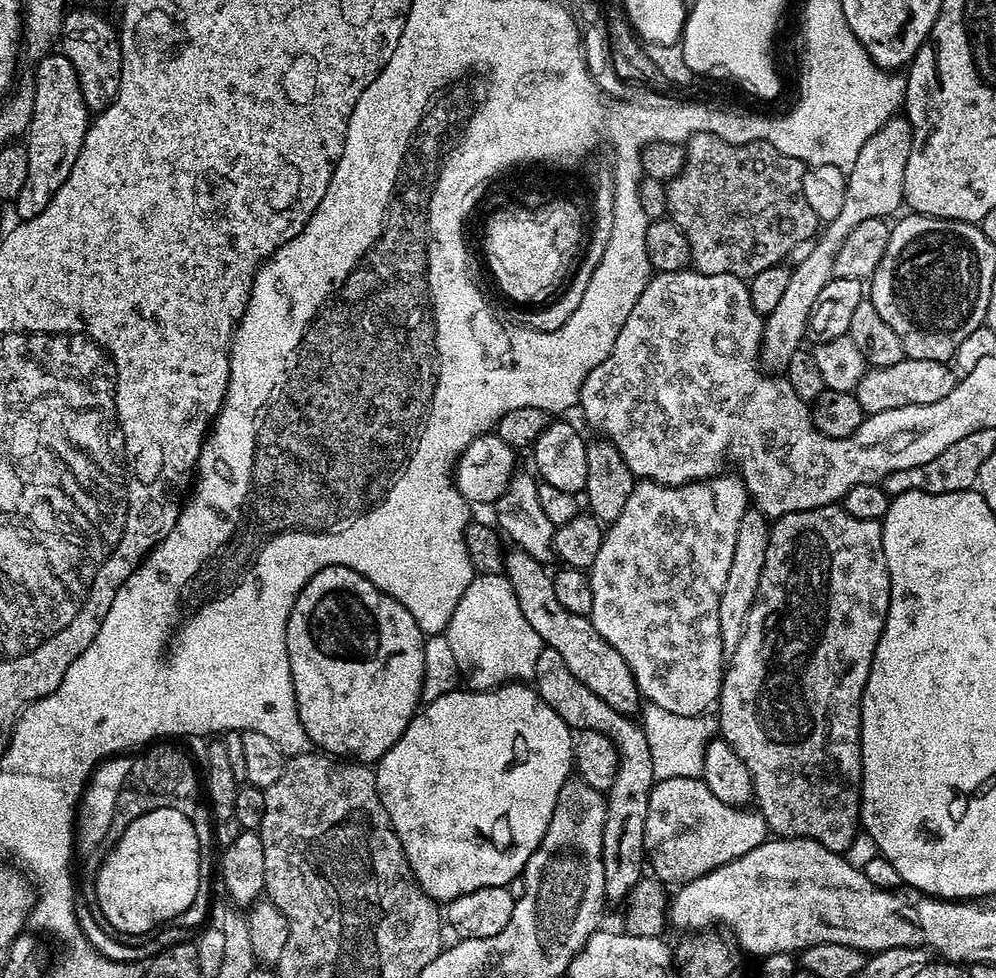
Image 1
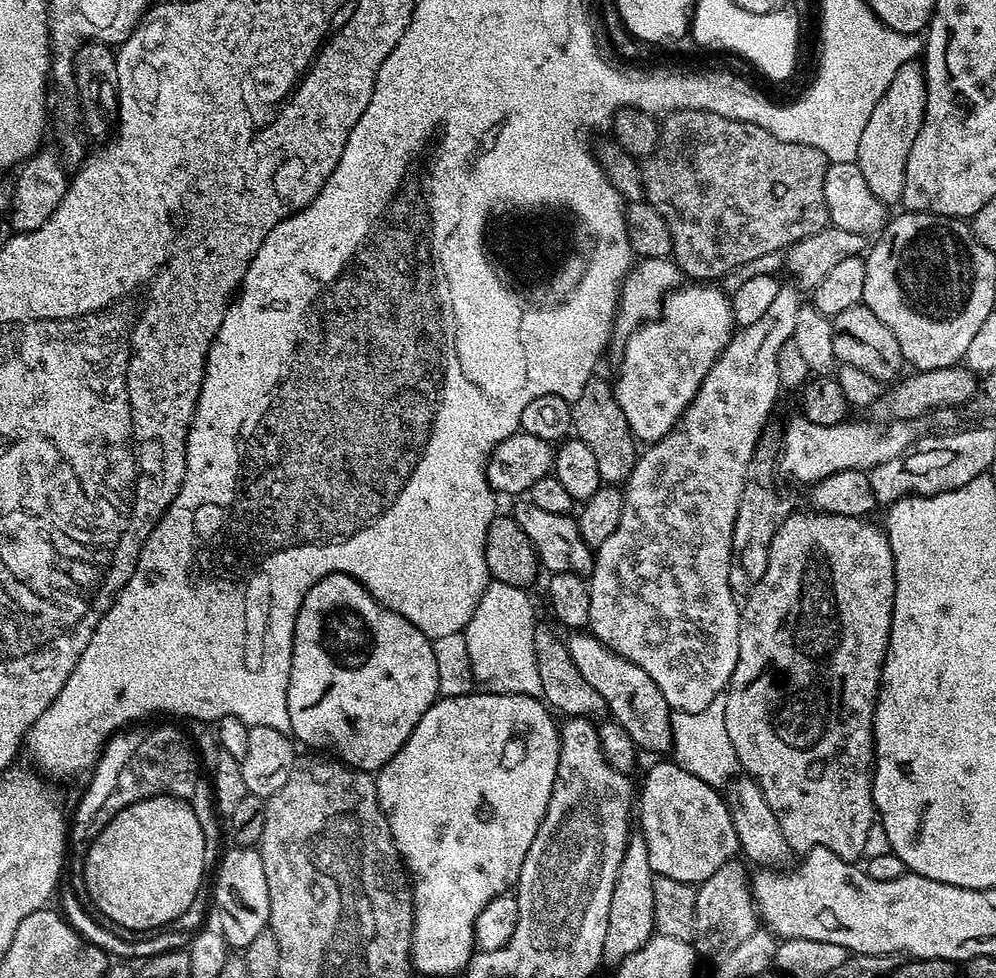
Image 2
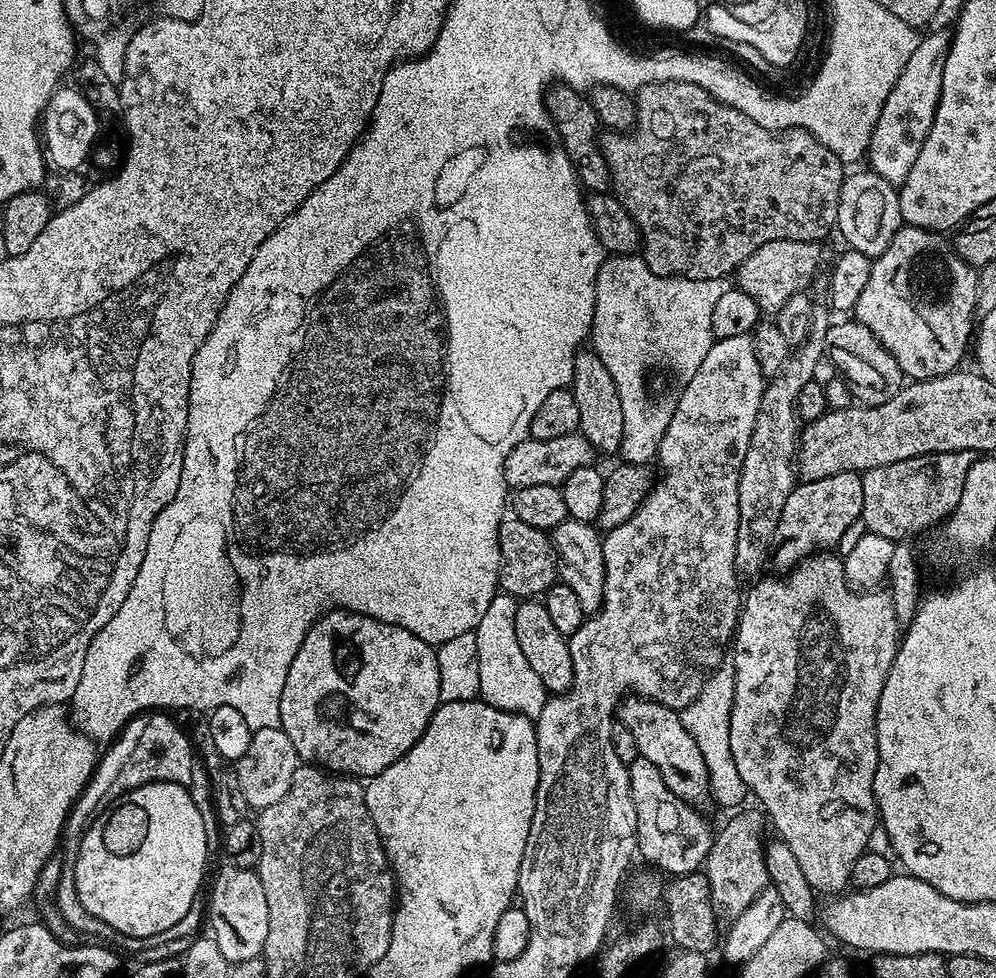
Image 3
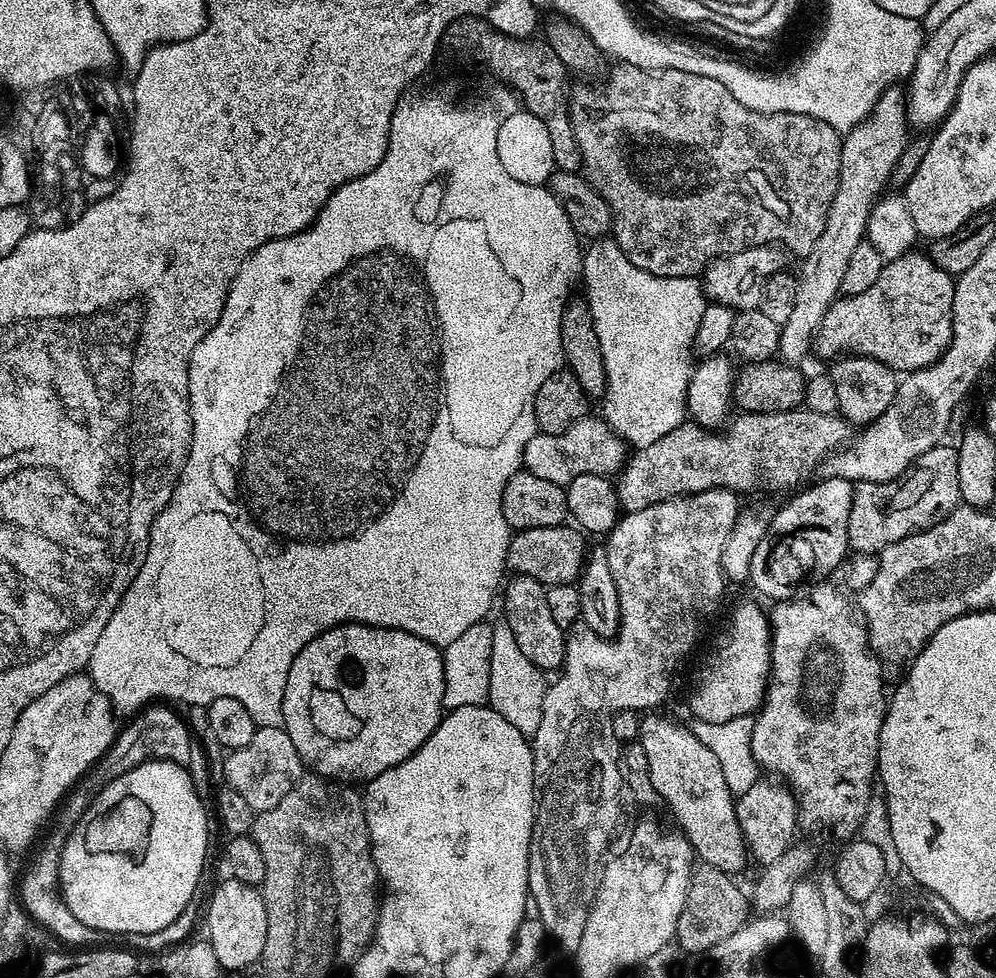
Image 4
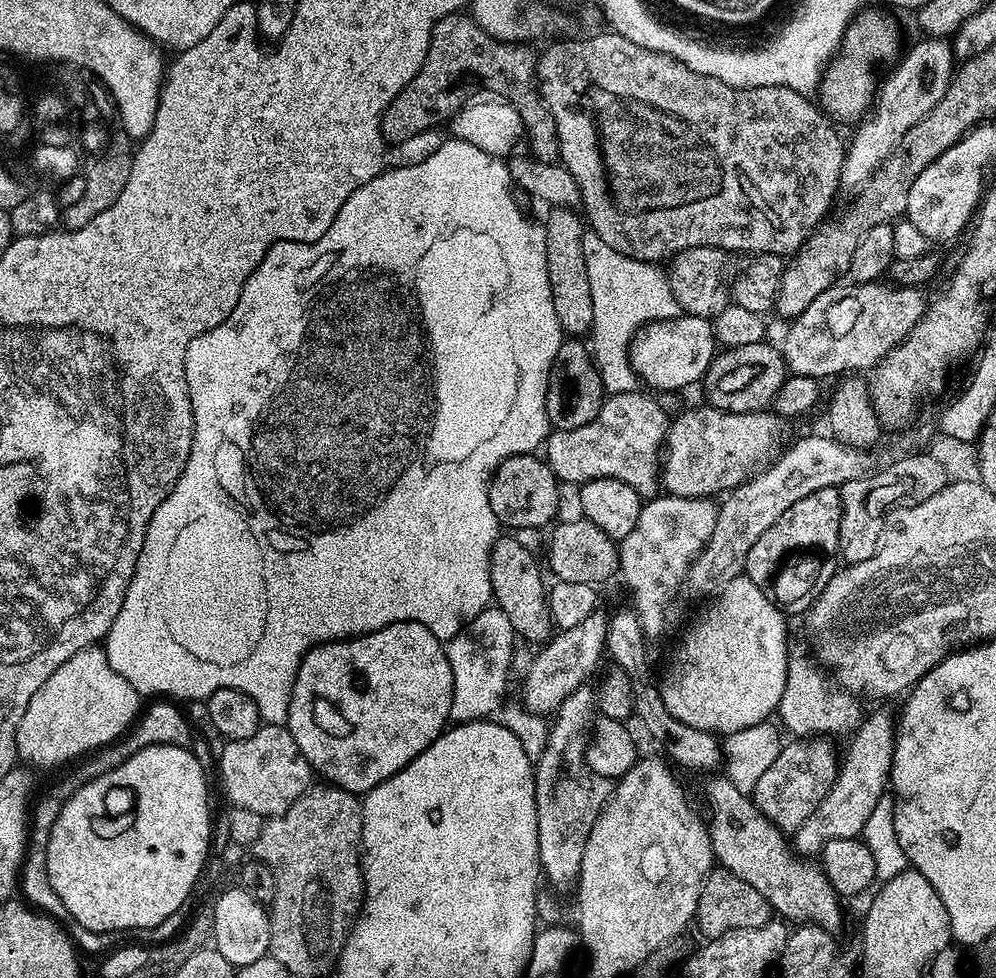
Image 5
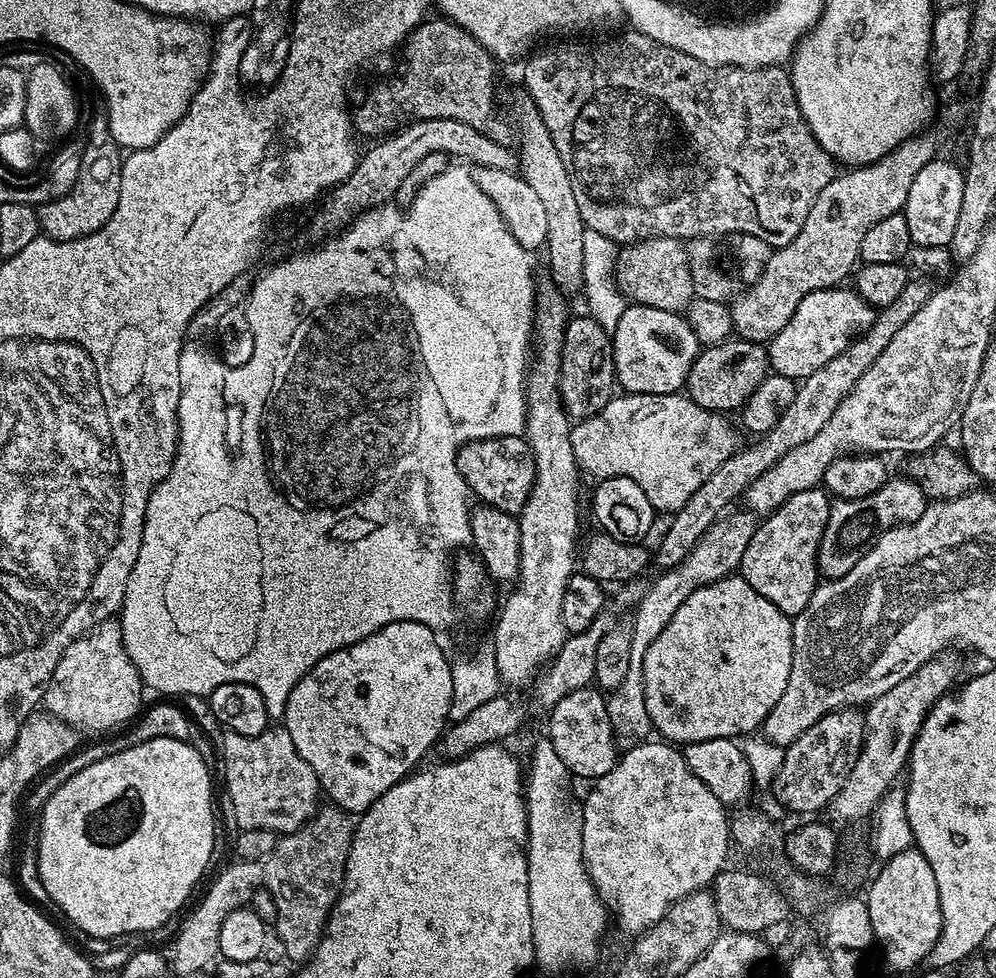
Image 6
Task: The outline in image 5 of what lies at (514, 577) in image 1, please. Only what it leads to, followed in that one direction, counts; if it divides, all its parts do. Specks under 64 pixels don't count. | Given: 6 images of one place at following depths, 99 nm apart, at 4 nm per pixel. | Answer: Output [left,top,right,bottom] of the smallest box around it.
[704,774,842,934]

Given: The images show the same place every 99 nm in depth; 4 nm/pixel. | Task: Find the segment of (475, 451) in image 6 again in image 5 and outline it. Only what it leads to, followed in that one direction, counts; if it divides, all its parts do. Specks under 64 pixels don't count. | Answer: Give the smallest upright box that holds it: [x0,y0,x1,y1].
[488,454,561,529]

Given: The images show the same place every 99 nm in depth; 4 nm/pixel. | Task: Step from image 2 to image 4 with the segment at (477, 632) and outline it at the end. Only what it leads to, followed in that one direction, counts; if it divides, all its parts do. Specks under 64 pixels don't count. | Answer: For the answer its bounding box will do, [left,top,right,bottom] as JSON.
[487,622,546,737]

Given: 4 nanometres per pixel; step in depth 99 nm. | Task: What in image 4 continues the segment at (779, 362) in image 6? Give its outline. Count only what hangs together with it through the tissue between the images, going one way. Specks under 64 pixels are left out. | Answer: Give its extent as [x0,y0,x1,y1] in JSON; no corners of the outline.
[814,250,955,374]

